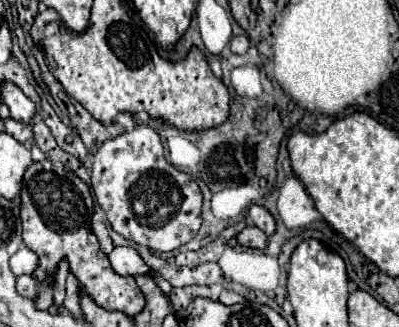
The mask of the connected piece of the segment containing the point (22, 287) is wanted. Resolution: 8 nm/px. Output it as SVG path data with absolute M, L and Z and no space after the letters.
M20 275L16 279L16 289L24 297L30 297L30 299L38 297L38 281L34 277L30 277L30 275Z

